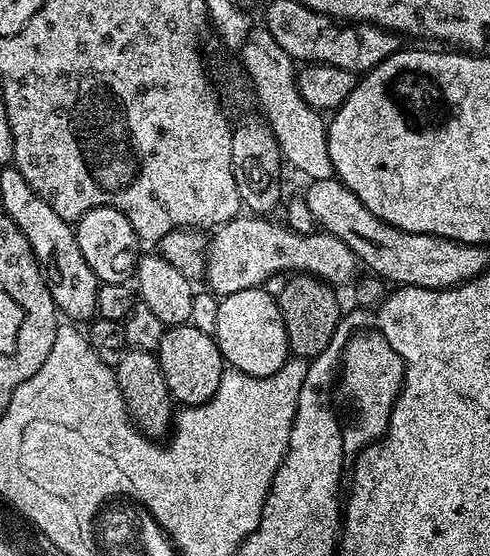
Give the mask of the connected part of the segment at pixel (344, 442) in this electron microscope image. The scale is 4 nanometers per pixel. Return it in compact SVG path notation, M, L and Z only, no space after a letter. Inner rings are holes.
M375 330L353 335L341 356L340 384L345 396L356 408L354 424L341 429L341 451L350 456L359 455L369 444L381 439L392 420L393 407L400 396L404 382L404 363L401 356L383 335Z

